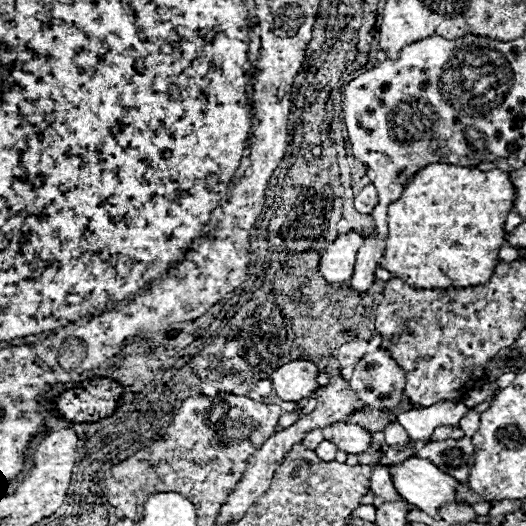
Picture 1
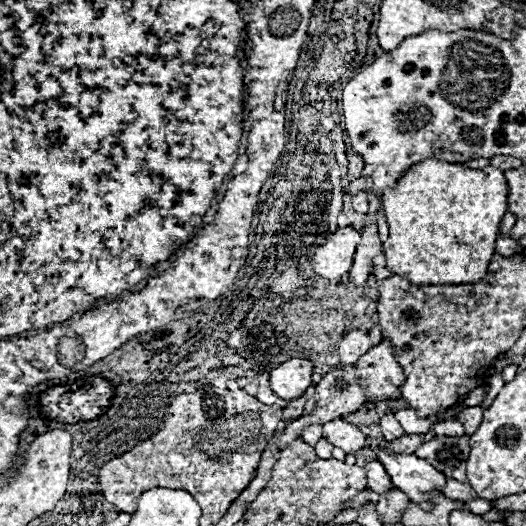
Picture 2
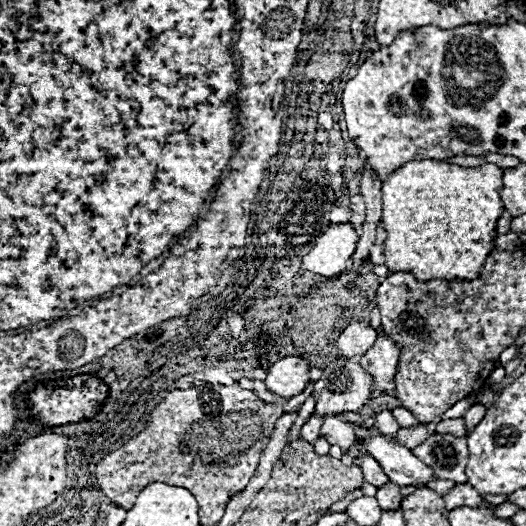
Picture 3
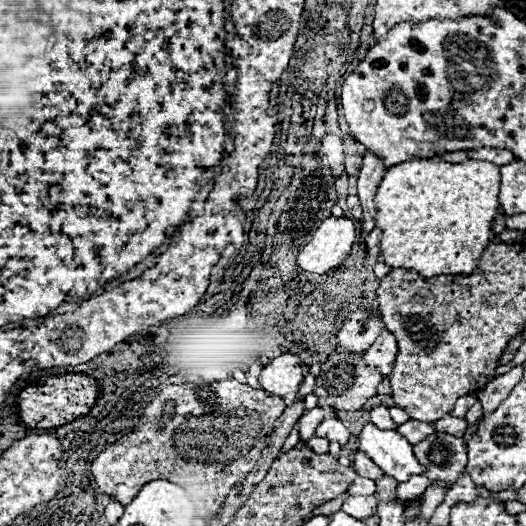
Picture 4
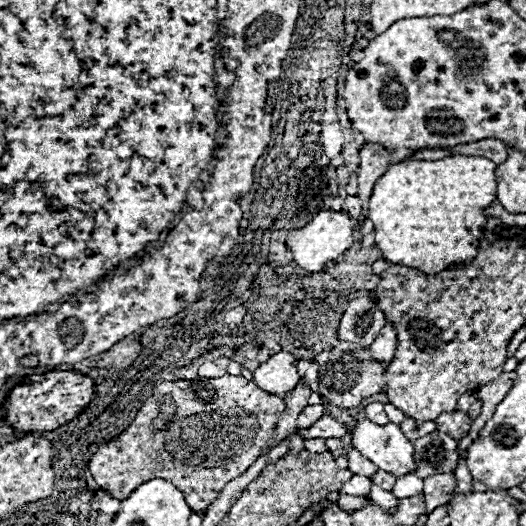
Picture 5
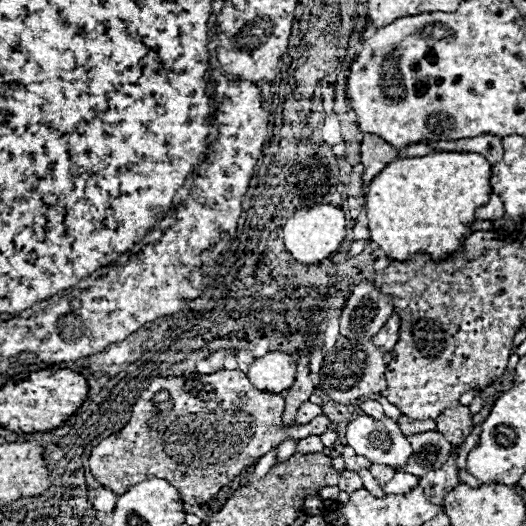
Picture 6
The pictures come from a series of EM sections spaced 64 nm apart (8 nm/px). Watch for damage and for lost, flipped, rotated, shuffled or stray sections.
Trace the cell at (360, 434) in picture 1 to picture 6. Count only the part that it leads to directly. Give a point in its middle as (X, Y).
(178, 412)

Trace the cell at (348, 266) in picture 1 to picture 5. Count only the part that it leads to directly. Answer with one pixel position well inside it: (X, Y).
(329, 236)

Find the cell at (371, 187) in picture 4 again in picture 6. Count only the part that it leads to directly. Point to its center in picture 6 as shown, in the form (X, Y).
(375, 155)

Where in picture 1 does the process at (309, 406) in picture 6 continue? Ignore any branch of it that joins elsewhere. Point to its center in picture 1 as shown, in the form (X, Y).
(314, 439)

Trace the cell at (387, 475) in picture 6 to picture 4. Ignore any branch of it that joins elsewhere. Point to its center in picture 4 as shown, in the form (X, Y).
(386, 488)

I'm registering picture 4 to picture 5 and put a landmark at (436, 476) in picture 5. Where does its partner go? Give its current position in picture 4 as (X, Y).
(436, 476)

